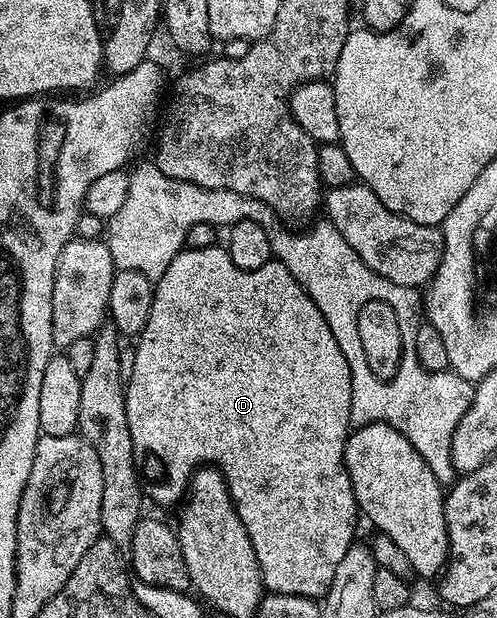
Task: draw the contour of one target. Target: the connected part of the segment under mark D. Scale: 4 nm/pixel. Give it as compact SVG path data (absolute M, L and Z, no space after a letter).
M220 245L194 250L183 248L175 260L167 264L167 272L156 279L149 325L141 331L139 341L141 343L133 354L133 367L130 370L128 367L125 384L127 428L131 432L133 446L165 454L165 458L169 458L169 466L173 466L173 470L181 470L181 474L192 475L194 470L203 466L220 470L231 500L239 512L239 520L243 520L243 528L247 528L247 536L251 536L251 544L261 569L262 587L274 594L324 599L331 588L331 580L335 580L335 568L339 568L343 556L347 556L347 548L354 545L353 529L357 526L359 511L345 467L345 442L351 433L351 368L343 356L343 348L339 348L331 328L307 292L295 280L295 276L287 272L282 262L270 260L258 270L240 270L235 268L228 249Z

